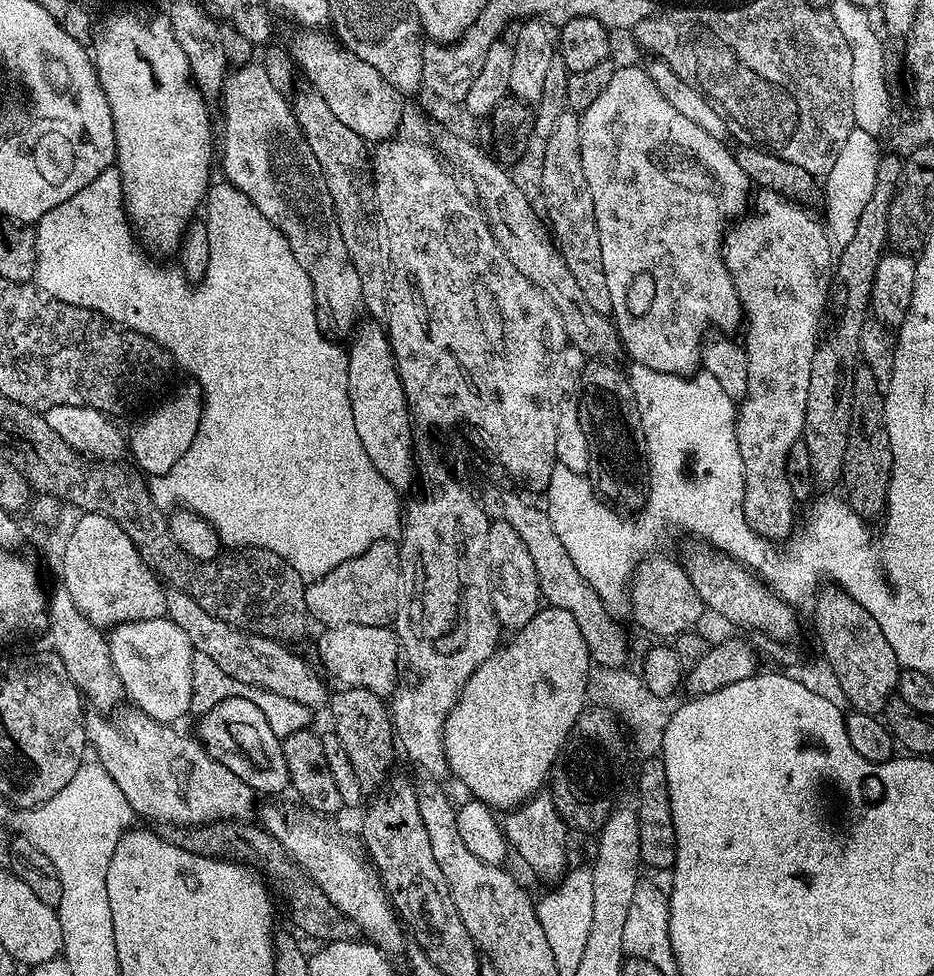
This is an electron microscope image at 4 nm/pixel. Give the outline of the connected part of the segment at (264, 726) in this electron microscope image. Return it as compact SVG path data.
M231 696L218 702L218 706L209 712L203 713L199 720L198 739L210 758L214 758L214 762L222 762L226 770L238 774L242 782L252 787L253 793L280 792L289 787L286 754L281 737L270 730L270 722L266 722L266 714L258 710L255 699Z

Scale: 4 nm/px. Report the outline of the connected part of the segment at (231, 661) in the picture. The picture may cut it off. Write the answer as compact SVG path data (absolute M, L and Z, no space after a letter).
M172 590L167 593L167 597L167 619L173 620L178 626L182 626L182 630L186 630L186 638L190 638L193 649L196 652L206 654L206 658L210 658L215 662L230 678L234 678L238 682L249 685L256 690L282 694L282 698L290 698L294 702L306 705L310 710L316 710L316 707L323 700L325 703L329 699L329 689L324 689L324 684L320 681L319 676L302 657L295 656L288 649L291 647L285 646L278 640L271 640L265 636L254 636L246 632L241 632L238 628L230 627L226 622L222 622L218 618L211 616L206 610L202 610L202 606L198 606L198 602L194 602L194 598L190 598L190 594Z

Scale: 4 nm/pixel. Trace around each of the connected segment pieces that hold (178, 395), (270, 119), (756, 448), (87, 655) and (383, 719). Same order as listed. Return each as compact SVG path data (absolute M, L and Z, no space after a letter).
M186 380L186 383L175 388L173 387L166 394L169 395L154 406L157 407L140 421L131 436L130 434L128 436L129 453L132 452L139 468L157 478L167 476L173 469L174 463L178 462L183 454L186 454L200 425L203 396L199 384L193 380Z
M251 62L240 67L233 67L231 71L224 77L224 90L222 93L222 105L224 104L224 125L218 128L218 164L224 167L224 176L229 185L239 190L242 194L246 194L246 198L250 198L250 202L254 202L254 206L258 206L258 210L262 210L262 214L266 214L269 222L277 228L280 233L288 239L290 250L294 254L294 258L298 258L298 262L302 266L302 270L306 270L306 274L310 278L310 282L314 286L314 302L316 303L316 317L318 318L318 326L329 337L340 338L336 336L347 337L361 323L362 313L365 311L362 296L362 282L358 282L358 270L354 270L354 262L350 258L350 254L346 250L346 242L342 242L342 230L338 230L338 218L334 206L330 202L330 190L326 190L326 178L322 166L318 166L318 158L314 158L314 150L310 150L308 140L304 136L304 131L300 129L300 123L296 120L296 113L293 112L289 97L284 97L281 85L276 84L268 73L267 67L263 63Z
M760 190L755 193L754 208L755 204L756 212L749 211L739 217L725 231L722 248L724 264L732 274L740 307L746 317L742 347L748 360L748 389L736 410L736 433L738 454L742 454L744 467L746 522L757 536L764 536L773 542L784 542L798 524L798 501L786 478L786 458L790 454L790 446L794 446L794 442L801 440L804 435L810 366L818 345L816 334L820 330L820 311L824 308L824 298L828 292L828 280L824 275L833 267L834 245L825 225L821 221L819 224L815 214L807 212L803 203L788 200L777 192Z
M56 586L53 592L50 592L50 599L46 604L46 632L52 635L51 647L56 655L62 658L62 666L66 666L66 674L70 674L70 678L80 689L83 699L89 705L93 704L93 709L104 710L100 708L116 708L122 701L124 696L124 687L122 686L122 678L118 678L118 674L114 670L114 662L110 658L110 652L106 643L106 636L101 629L91 624L85 616L80 613L78 606L74 606L74 598L70 598L70 594L63 586Z
M341 687L340 692L333 691L330 696L332 704L332 728L331 731L342 742L342 747L350 757L350 766L354 766L354 774L358 777L367 777L367 772L384 772L392 764L392 742L394 746L394 731L392 713L389 705L378 694L374 694L365 688Z

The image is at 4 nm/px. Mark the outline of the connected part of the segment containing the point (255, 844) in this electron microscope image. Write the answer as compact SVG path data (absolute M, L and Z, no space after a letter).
M215 820L212 824L172 826L167 829L166 839L179 851L198 854L202 858L235 860L237 864L246 864L258 870L269 889L278 897L279 903L281 900L288 907L288 916L296 923L297 933L305 932L306 935L320 940L319 942L355 941L358 936L355 922L342 914L342 910L338 910L338 906L334 906L334 902L330 902L326 894L322 894L318 885L302 871L290 853L263 826L256 822L248 823L252 822Z

